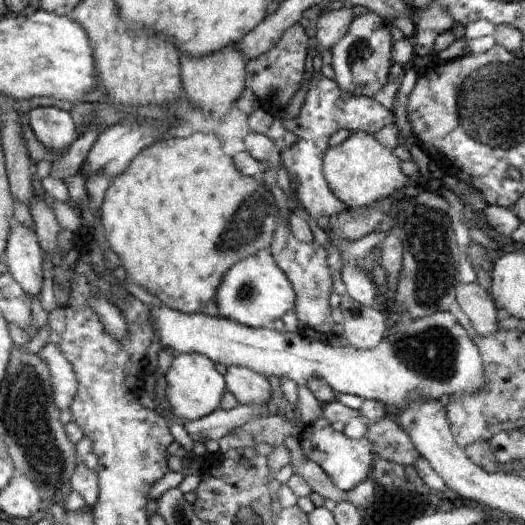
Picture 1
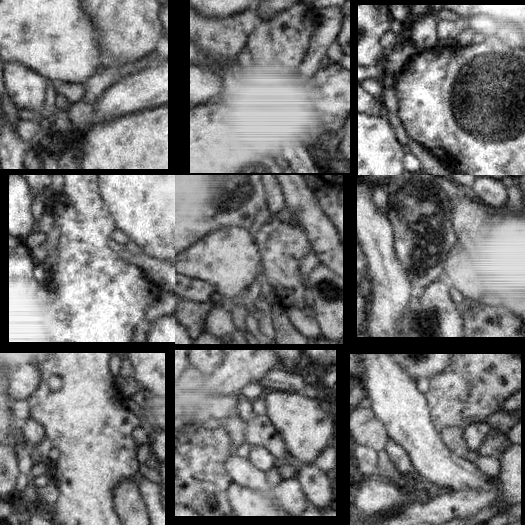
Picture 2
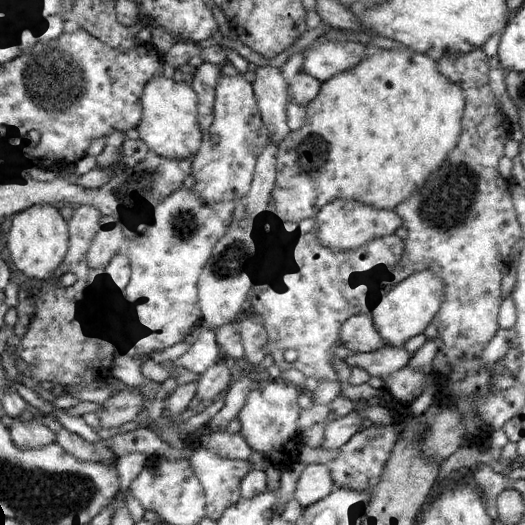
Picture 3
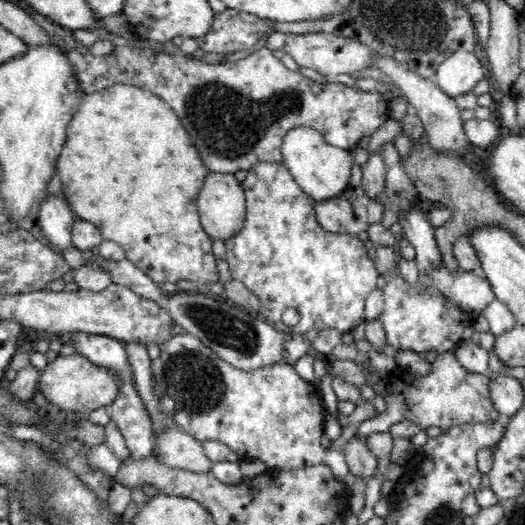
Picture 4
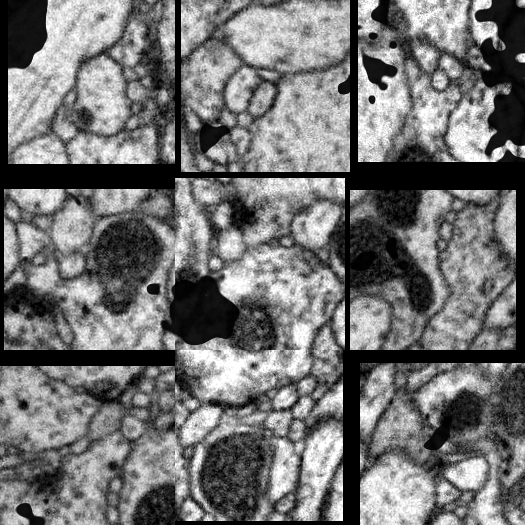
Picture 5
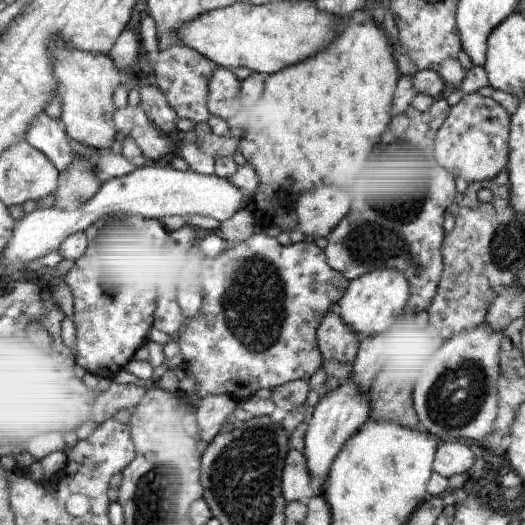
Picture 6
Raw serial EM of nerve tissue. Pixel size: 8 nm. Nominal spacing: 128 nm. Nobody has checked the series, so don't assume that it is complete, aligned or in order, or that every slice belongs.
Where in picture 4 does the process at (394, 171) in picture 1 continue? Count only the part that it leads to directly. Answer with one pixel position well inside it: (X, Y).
(76, 384)

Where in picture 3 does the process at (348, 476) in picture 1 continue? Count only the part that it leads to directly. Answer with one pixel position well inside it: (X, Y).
(270, 420)

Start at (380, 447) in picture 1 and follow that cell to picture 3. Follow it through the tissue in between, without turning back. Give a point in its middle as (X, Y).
(211, 386)

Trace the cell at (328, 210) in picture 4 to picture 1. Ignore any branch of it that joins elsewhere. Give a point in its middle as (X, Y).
(248, 388)

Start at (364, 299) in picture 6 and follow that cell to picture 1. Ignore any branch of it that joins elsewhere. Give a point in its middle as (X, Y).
(194, 388)

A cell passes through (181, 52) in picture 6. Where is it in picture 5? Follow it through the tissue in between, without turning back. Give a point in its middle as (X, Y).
(202, 79)

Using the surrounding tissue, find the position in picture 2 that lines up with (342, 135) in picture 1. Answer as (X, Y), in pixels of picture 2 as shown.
(342, 117)

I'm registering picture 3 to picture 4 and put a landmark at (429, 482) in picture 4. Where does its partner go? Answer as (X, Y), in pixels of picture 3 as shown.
(126, 468)

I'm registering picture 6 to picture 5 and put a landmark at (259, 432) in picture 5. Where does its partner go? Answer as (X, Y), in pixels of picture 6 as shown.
(267, 437)

